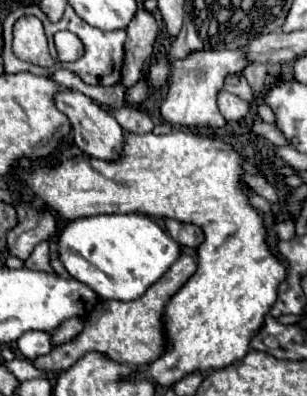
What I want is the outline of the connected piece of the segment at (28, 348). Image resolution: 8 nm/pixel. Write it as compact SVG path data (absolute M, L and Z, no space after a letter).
M25 332L19 338L19 350L27 360L35 360L51 350L51 334L49 332Z

